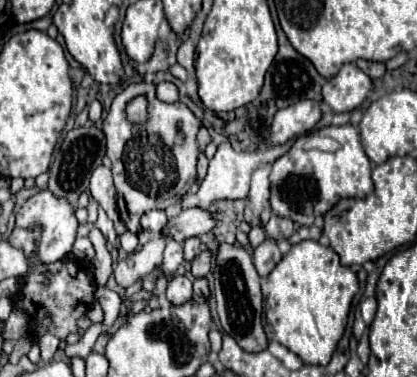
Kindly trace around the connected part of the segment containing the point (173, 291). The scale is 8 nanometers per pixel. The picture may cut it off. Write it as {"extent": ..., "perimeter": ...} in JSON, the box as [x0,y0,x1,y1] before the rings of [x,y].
{"extent":[167,276,193,304],"perimeter":[[[173,276],[173,280],[167,286],[167,300],[171,304],[185,304],[193,298],[193,286],[191,280],[185,276]]]}

